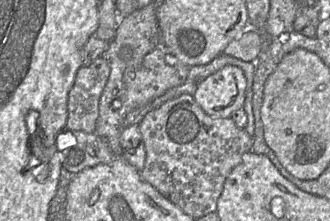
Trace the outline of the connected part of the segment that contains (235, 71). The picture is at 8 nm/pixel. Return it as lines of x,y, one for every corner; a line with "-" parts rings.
227,65
200,82
193,98
208,115
229,118
234,111
243,108
245,90
246,77
244,72
237,66

